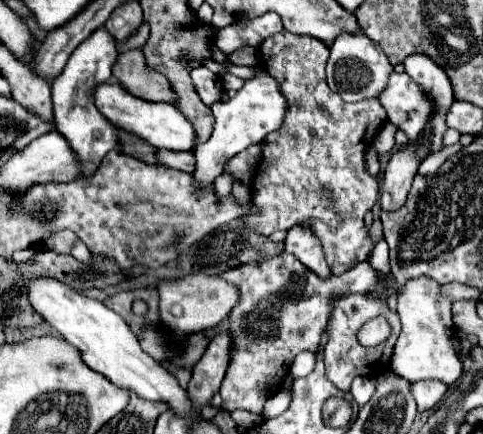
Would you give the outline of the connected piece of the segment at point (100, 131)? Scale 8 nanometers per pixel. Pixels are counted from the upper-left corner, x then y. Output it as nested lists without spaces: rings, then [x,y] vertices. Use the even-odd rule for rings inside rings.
[[[100,27],[72,53],[64,71],[52,83],[54,123],[80,163],[78,177],[90,177],[102,163],[104,155],[112,151],[118,141],[118,129],[110,121],[106,121],[106,117],[94,105],[94,89],[96,85],[112,79],[112,65],[116,63],[116,57],[118,51],[114,37],[104,31],[104,27]]]

